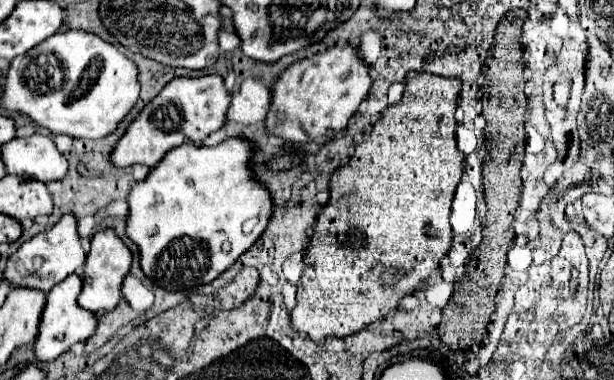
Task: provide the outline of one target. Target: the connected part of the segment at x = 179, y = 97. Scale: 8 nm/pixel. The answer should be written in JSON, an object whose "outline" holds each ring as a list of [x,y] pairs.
{"outline":[[[213,73],[199,79],[173,79],[165,85],[153,103],[149,103],[141,115],[129,125],[127,133],[117,143],[111,161],[117,167],[129,167],[135,163],[155,167],[165,153],[183,143],[197,143],[219,131],[225,125],[227,109],[231,105],[231,93],[225,89],[223,77]]]}

